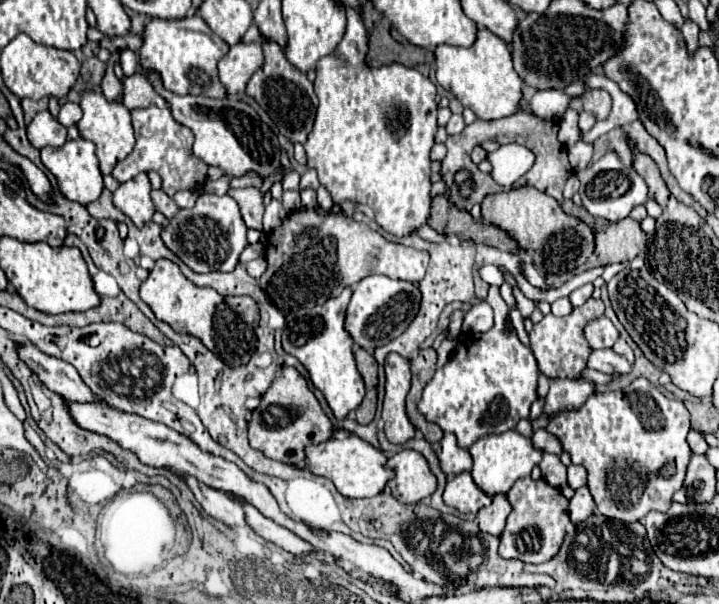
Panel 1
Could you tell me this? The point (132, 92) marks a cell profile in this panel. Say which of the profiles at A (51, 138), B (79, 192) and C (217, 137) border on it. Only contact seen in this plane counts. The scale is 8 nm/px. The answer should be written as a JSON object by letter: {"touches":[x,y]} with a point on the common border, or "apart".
{"A":"apart","B":"apart","C":{"touches":[154,88]}}

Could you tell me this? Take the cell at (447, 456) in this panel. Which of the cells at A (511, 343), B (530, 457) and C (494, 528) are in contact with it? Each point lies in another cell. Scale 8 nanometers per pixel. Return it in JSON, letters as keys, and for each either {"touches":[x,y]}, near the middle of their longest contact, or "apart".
{"A":{"touches":[456,440]},"B":{"touches":[472,459]},"C":"apart"}

